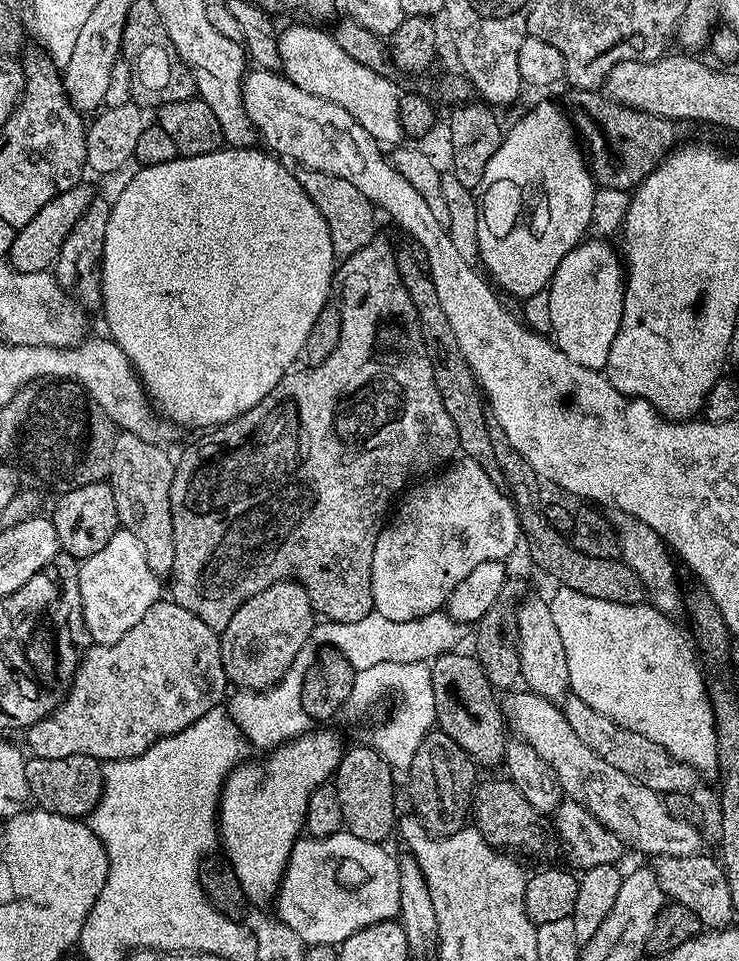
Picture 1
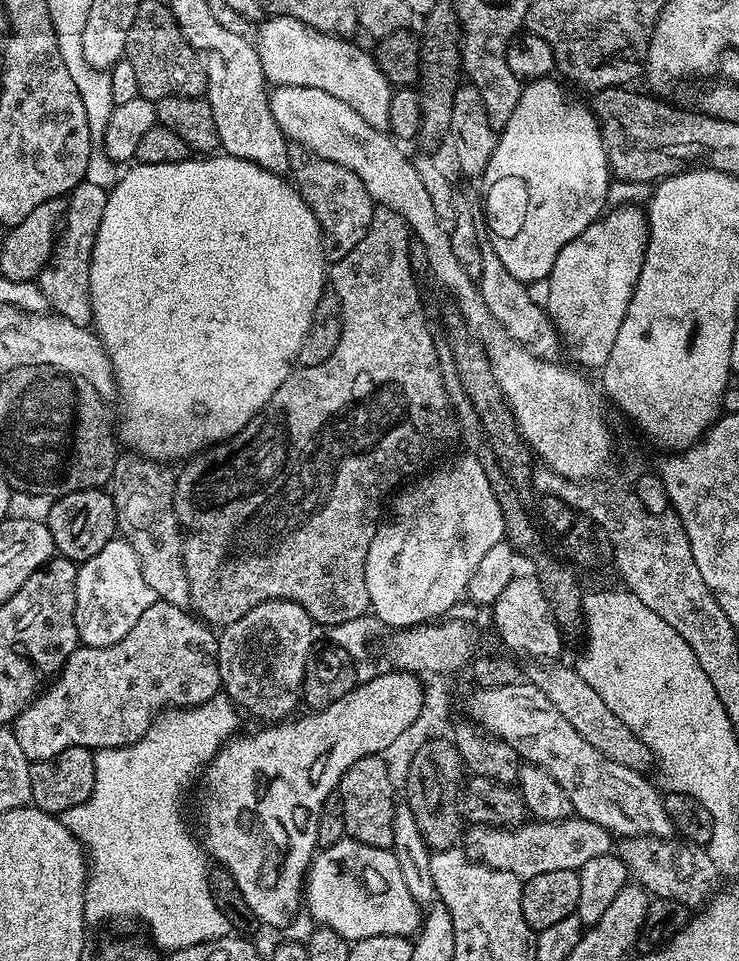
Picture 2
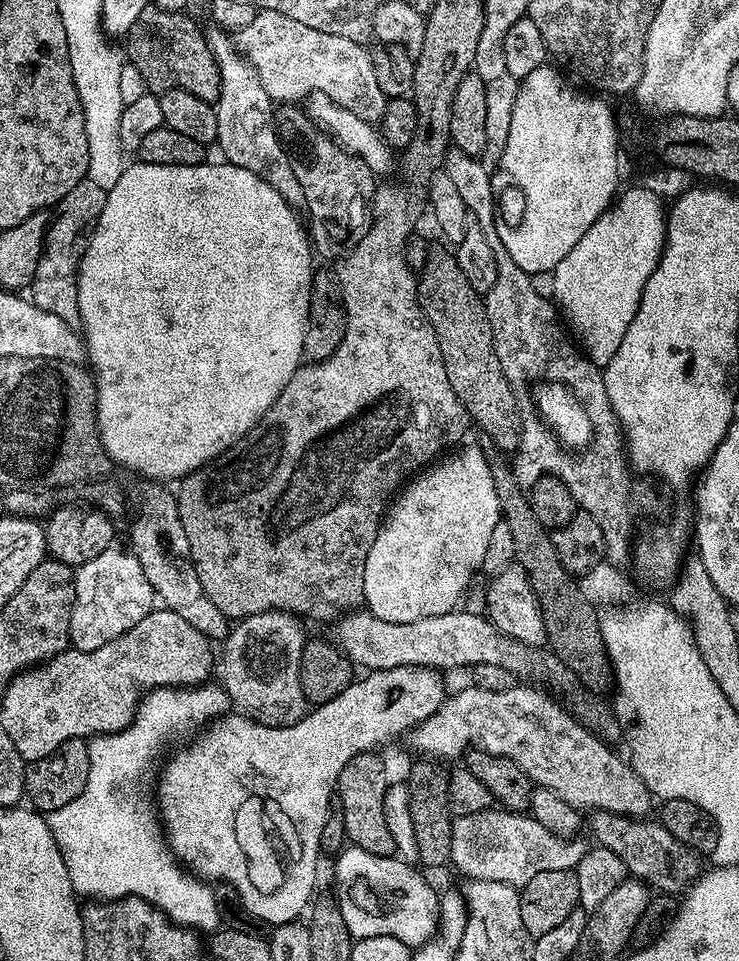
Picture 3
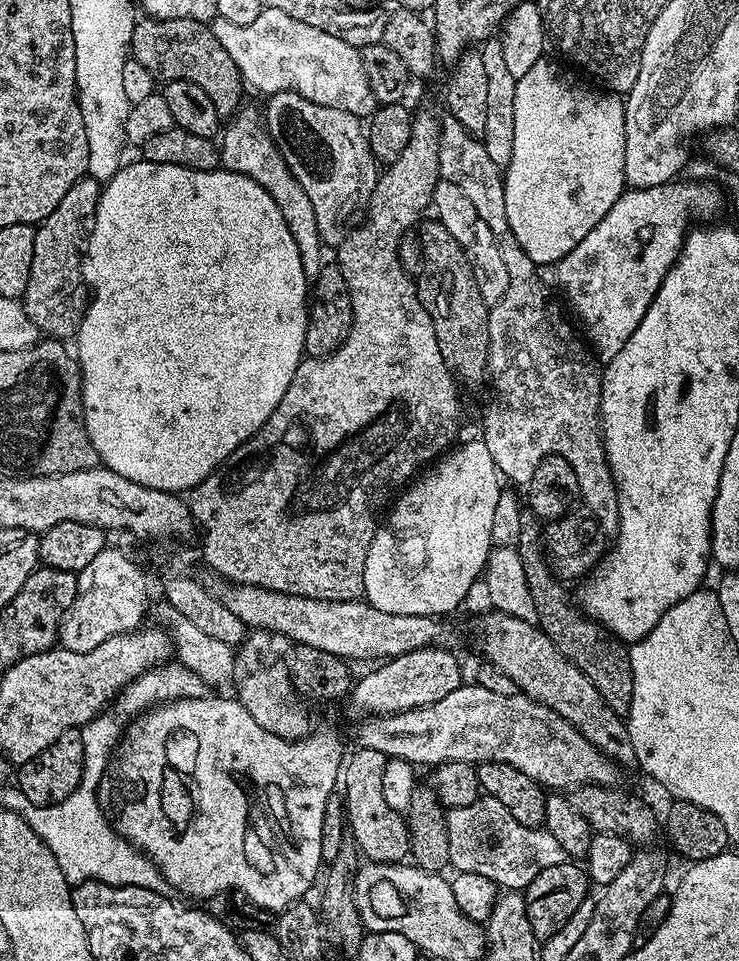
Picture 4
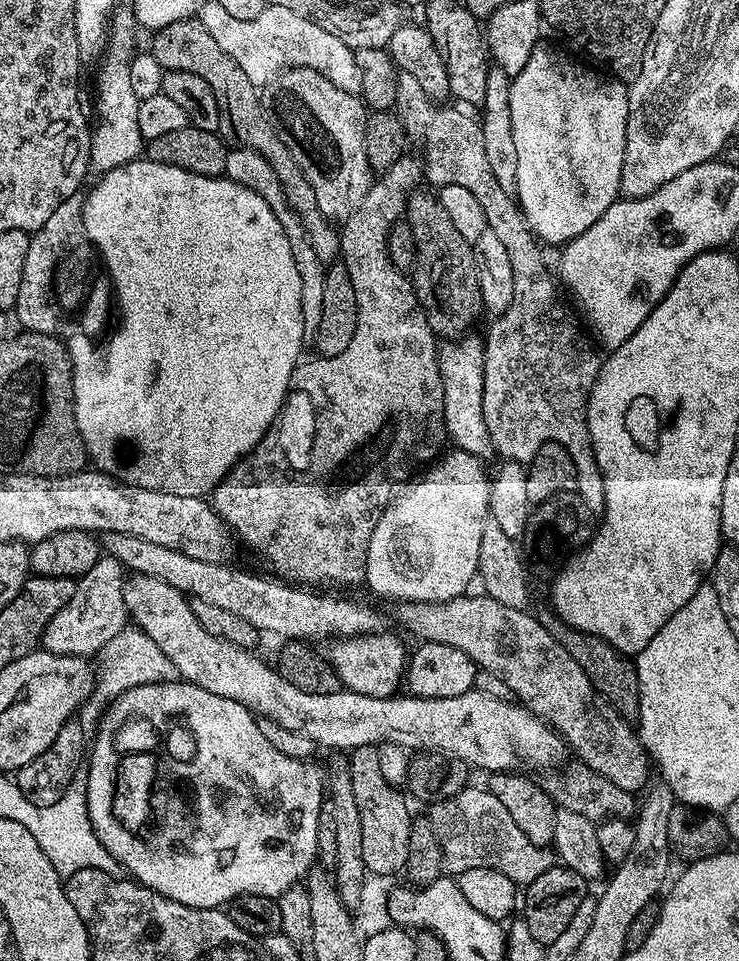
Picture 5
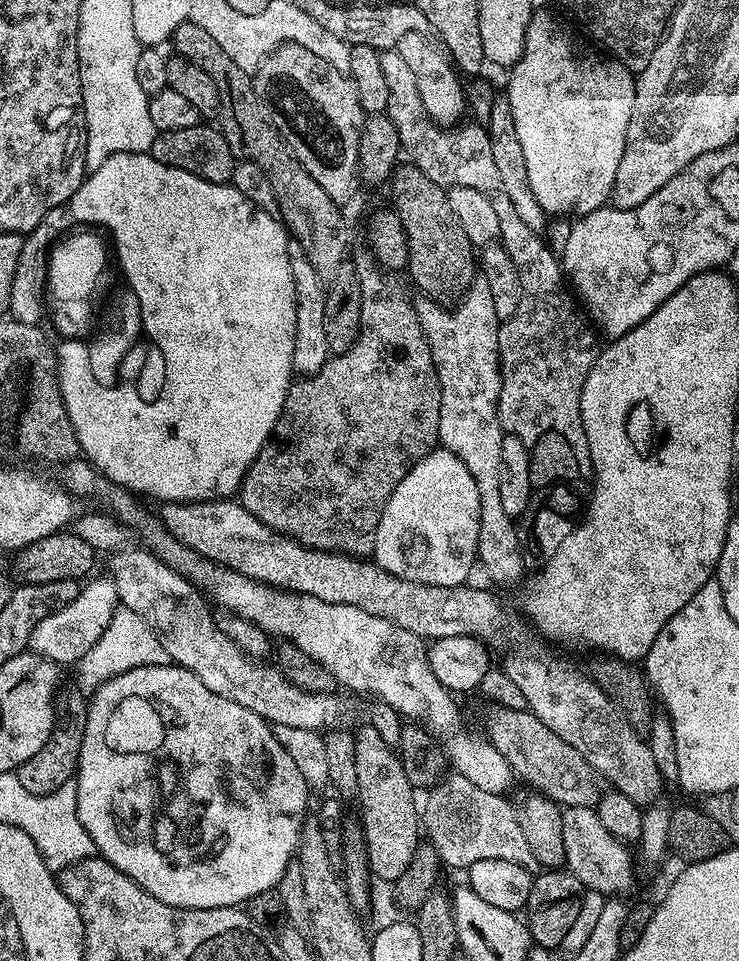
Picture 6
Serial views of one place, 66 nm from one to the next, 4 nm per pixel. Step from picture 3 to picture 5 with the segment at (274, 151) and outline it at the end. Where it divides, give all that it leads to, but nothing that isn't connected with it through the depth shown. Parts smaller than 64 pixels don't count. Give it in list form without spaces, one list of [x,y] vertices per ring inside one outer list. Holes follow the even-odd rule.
[[[233,147],[226,158],[224,176],[229,180],[238,182],[238,186],[246,186],[246,190],[254,190],[261,198],[266,198],[266,206],[274,210],[274,218],[278,218],[282,230],[286,230],[286,242],[290,242],[290,251],[294,253],[294,262],[298,266],[298,278],[302,278],[302,322],[305,329],[314,330],[322,320],[322,293],[326,282],[324,281],[325,261],[314,254],[314,246],[310,242],[310,234],[306,234],[306,226],[302,218],[286,200],[282,190],[282,182],[278,182],[278,174],[274,174],[274,166],[266,162],[262,154],[249,148]]]

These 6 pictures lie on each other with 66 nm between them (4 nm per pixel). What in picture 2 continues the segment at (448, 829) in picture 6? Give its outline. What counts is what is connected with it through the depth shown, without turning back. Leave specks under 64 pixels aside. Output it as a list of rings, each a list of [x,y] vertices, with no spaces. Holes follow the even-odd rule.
[[[575,814],[566,820],[525,822],[518,828],[490,828],[487,824],[478,824],[469,829],[462,840],[464,851],[472,859],[514,874],[522,882],[549,870],[579,870],[590,858],[609,855],[614,848],[612,833]]]

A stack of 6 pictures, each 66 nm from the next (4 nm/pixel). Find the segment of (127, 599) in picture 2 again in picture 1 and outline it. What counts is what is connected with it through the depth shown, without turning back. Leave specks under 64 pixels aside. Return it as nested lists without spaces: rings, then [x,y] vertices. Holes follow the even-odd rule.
[[[118,530],[114,538],[110,538],[110,542],[102,546],[102,550],[98,550],[98,554],[90,554],[81,560],[82,614],[86,630],[92,636],[92,644],[113,644],[126,634],[126,630],[138,626],[138,622],[142,622],[143,616],[146,615],[146,610],[150,610],[150,606],[154,606],[162,599],[160,584],[162,584],[161,577],[156,576],[154,570],[150,570],[146,554],[142,554],[142,546],[138,546],[138,538],[123,530]]]

